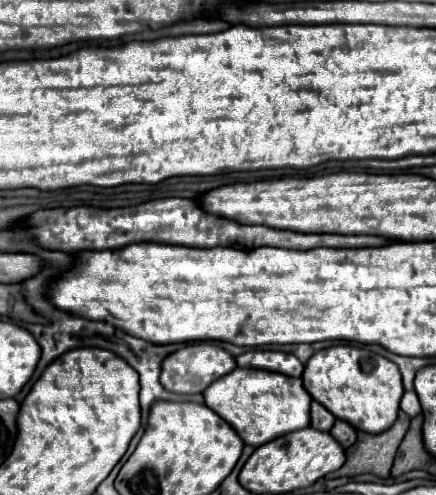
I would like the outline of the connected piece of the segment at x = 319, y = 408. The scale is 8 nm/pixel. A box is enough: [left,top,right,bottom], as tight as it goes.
[311,403,335,431]

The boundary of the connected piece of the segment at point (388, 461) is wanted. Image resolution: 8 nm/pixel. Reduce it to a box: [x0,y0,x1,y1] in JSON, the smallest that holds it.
[333,411,409,479]

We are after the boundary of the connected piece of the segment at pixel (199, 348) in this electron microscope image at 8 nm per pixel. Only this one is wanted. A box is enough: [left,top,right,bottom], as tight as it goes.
[161,343,237,395]

